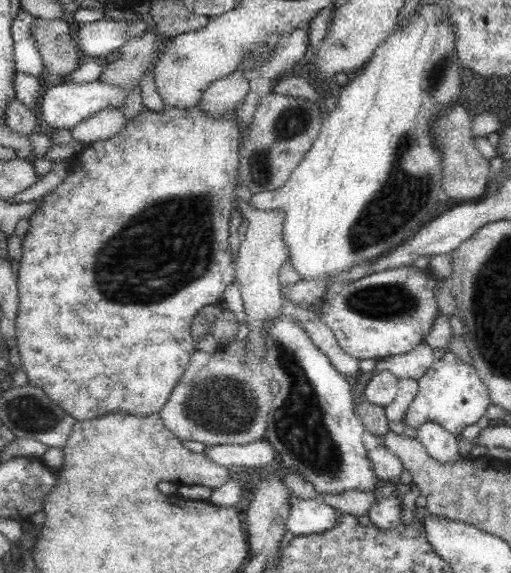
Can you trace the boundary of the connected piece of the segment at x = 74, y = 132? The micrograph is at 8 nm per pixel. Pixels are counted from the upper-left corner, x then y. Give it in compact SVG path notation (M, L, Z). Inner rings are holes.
M125 104L113 109L104 109L93 114L85 121L79 122L70 129L72 141L91 146L99 140L111 140L123 134L127 130L126 124L135 117L127 117Z

